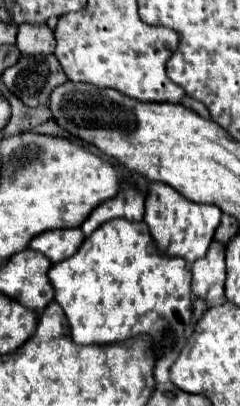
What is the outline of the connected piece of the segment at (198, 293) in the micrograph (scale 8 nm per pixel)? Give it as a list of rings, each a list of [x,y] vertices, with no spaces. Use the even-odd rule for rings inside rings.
[[[212,242],[208,254],[192,264],[192,294],[198,300],[204,300],[208,306],[214,306],[216,298],[224,296],[224,246]]]

